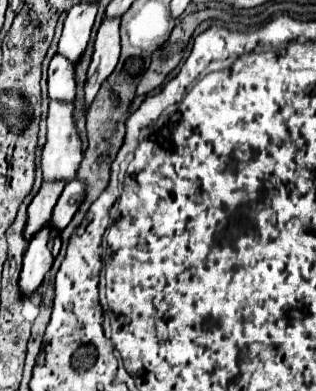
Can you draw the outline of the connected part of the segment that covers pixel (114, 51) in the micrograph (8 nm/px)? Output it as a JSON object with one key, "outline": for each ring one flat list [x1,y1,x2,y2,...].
{"outline":[[106,19,102,21,96,41,94,41,94,53,88,65,86,81,84,81,84,107,92,103,96,97,102,81,108,79,108,75,114,71,118,57,120,57,120,35,118,35,120,19]]}

